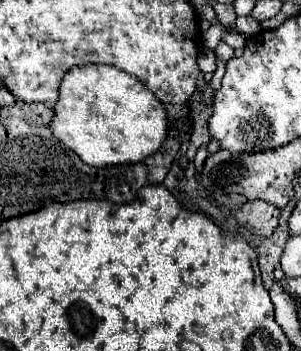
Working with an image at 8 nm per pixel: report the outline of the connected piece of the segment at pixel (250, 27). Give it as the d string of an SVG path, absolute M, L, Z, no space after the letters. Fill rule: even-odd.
M237 17L235 25L237 25L237 31L243 33L243 35L247 35L247 37L251 37L251 35L255 35L255 33L261 31L261 25L253 17Z

